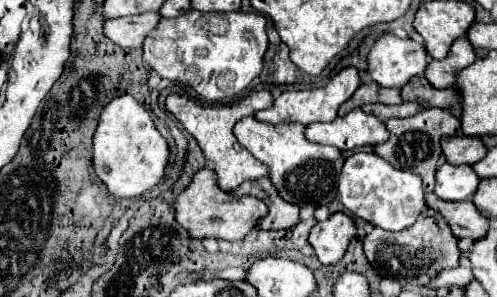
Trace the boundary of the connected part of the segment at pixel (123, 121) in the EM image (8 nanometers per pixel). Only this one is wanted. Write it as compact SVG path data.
M114 97L102 111L92 145L92 165L98 179L108 187L114 197L130 199L140 197L148 189L156 187L164 177L168 165L168 143L154 127L148 111L132 97Z

